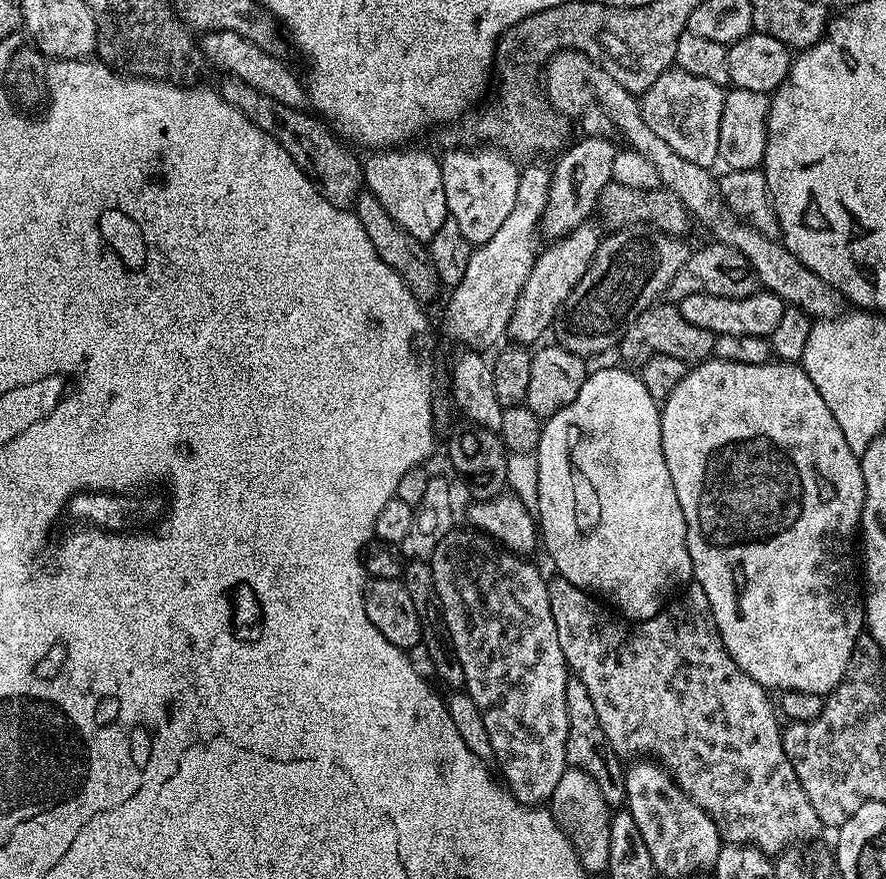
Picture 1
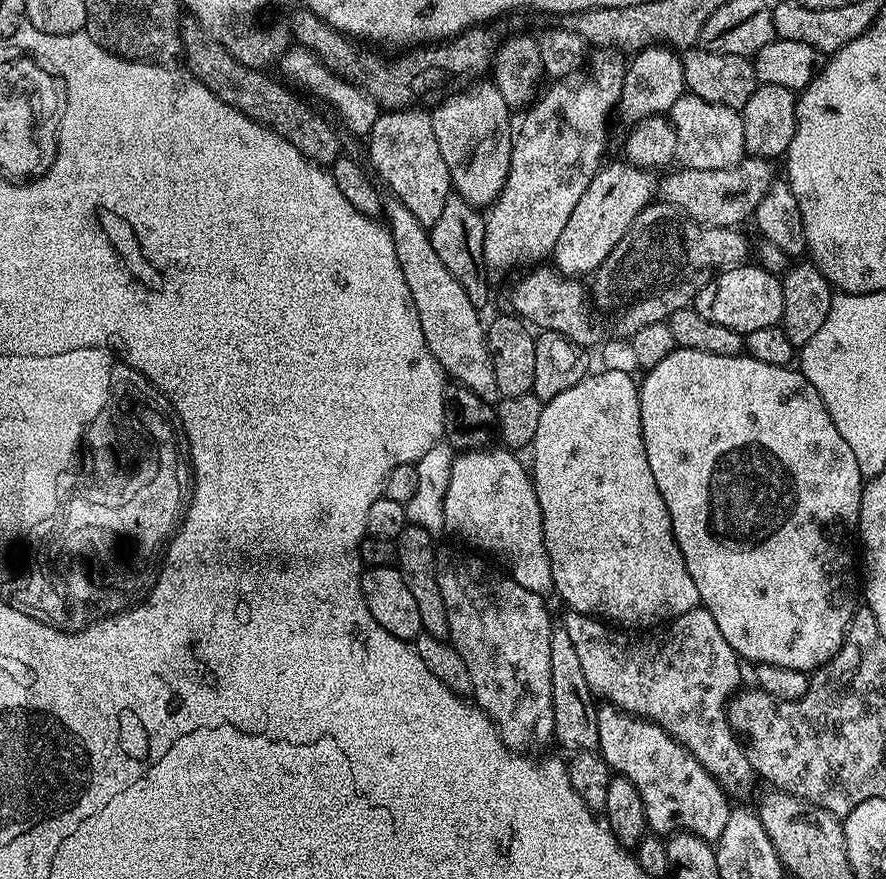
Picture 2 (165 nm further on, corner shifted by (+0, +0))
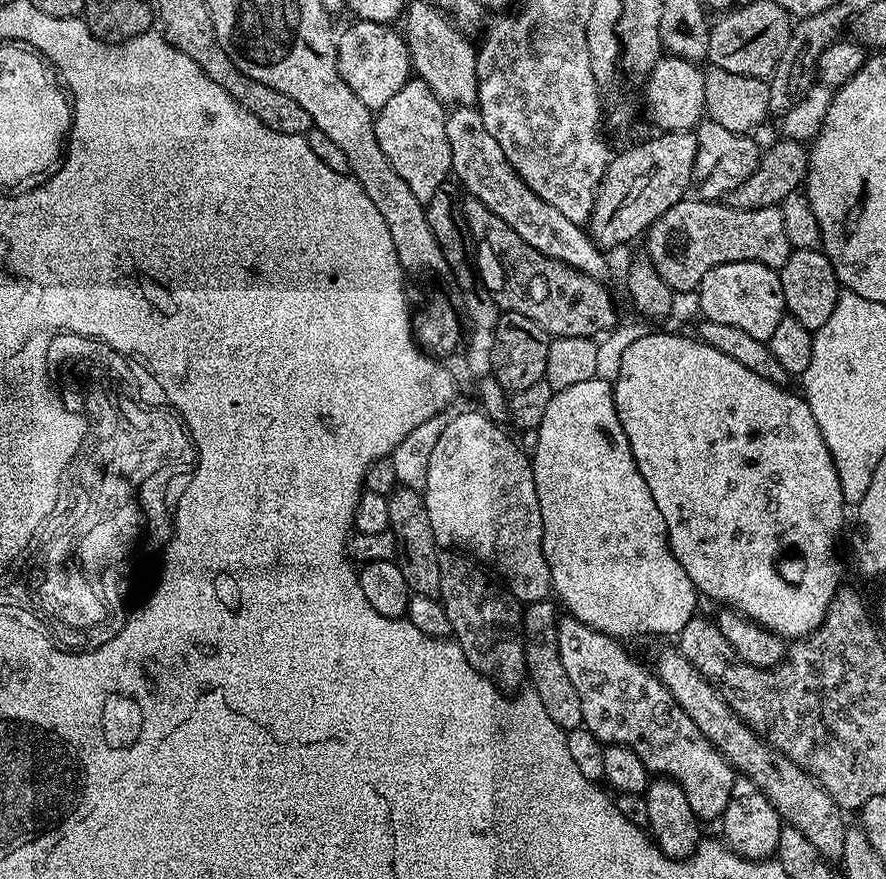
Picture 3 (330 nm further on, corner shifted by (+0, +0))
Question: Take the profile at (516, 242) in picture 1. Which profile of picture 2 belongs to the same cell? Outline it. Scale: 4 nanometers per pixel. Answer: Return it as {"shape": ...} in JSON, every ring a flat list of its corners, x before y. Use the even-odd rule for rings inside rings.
{"shape":[[601,48,593,51,590,56,590,68,592,73,585,80,580,80,577,84,568,84,572,82,556,82,553,88,537,102,536,106,530,111,525,111,524,125,519,125,518,131,515,133,512,142,512,161,510,162,510,170,508,171,508,181,504,184,504,190,496,197,495,204,491,205,490,211,487,213,484,221,484,262,489,269,495,268,512,268,519,260,536,260,532,262,540,262,540,260,551,253,552,248,558,242,558,237,562,234,562,230,566,227,566,222,570,219,570,213,574,210,574,206,578,206,578,198,582,198,582,194,586,194,586,186,590,186,590,182,595,178,597,172,602,167,602,161,605,159,604,147,608,144,608,115,613,115,614,109,619,105,620,95,622,94,622,86,624,85,624,69,626,60,621,53,610,49]]}

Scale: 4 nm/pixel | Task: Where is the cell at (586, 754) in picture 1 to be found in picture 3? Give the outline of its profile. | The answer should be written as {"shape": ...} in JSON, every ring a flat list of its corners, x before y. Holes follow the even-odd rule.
{"shape":[[547,599,529,604,523,609,524,666,531,691,542,698,546,714,550,714,550,718,554,718,560,728,571,730,583,725,582,701,578,699,578,690,574,690,574,682,570,682,566,669,562,667,562,654,558,654,558,611,555,607,557,605]]}

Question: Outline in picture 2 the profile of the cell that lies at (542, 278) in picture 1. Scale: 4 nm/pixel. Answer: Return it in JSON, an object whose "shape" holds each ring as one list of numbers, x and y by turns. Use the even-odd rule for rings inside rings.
{"shape":[[627,162,605,163,590,186,586,186,586,194,578,198,578,206,574,206,566,227,552,248,550,260,556,271,573,278,584,278,584,275,587,277,595,273,610,250,622,242,622,234,630,230,634,218,638,218,640,211,653,203,657,192,658,176,655,171]]}

